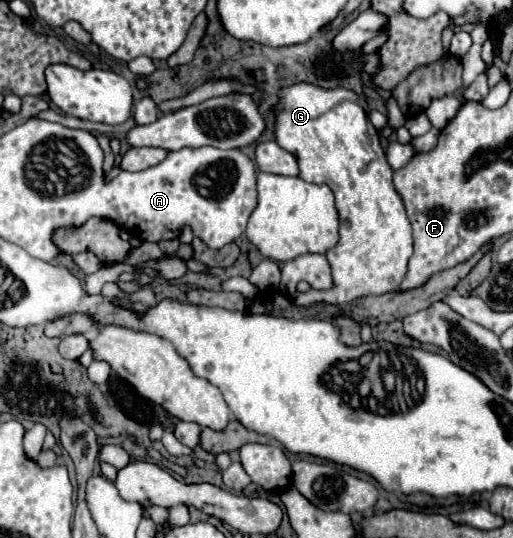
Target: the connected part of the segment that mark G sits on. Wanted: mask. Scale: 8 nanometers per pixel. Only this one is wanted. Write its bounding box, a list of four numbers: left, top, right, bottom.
[272,83,412,305]

